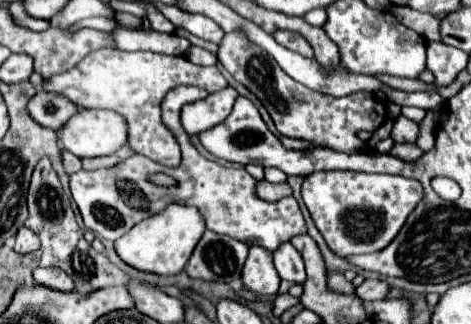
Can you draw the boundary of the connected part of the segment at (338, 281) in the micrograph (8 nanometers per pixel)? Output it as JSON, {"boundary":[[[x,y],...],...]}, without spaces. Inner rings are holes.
{"boundary":[[[330,272],[330,274],[328,274],[328,288],[330,288],[332,292],[356,296],[356,294],[354,294],[354,286],[344,278],[342,272]]]}

